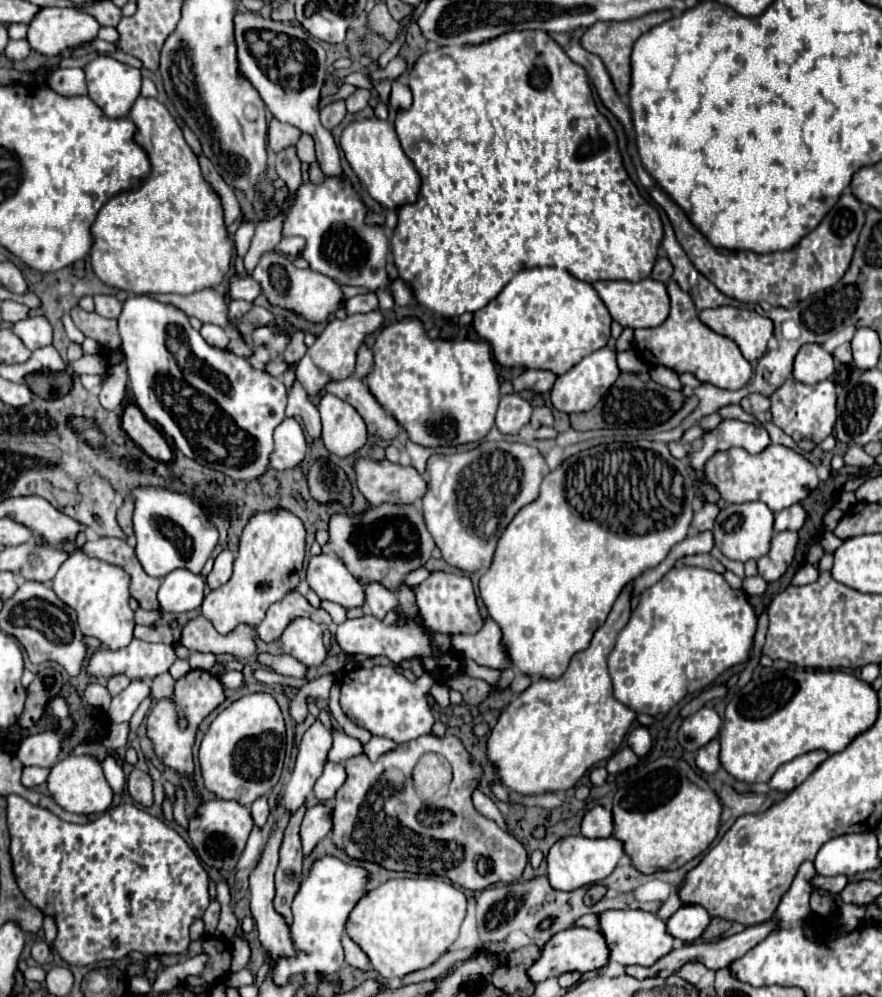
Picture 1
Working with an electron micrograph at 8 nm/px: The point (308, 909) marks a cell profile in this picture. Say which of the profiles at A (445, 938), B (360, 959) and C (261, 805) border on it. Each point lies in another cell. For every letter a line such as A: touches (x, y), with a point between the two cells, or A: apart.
A: touches (351, 911)
B: touches (343, 949)
C: apart

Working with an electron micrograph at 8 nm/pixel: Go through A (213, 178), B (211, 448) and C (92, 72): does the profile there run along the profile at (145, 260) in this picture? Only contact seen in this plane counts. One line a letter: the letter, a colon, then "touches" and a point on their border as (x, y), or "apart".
A: touches (212, 191)
B: touches (140, 293)
C: touches (131, 106)

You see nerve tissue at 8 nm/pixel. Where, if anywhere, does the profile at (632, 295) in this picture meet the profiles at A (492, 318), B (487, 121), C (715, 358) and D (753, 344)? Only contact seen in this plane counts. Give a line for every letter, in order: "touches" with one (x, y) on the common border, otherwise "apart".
A: touches (602, 301)
B: touches (620, 279)
C: touches (667, 315)
D: apart

